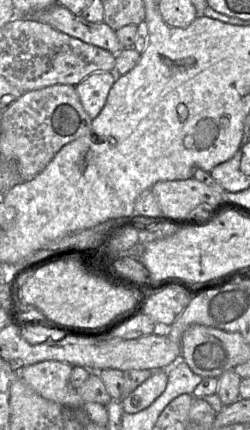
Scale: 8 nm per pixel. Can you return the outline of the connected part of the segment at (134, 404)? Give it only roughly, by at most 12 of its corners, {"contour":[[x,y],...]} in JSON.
{"contour":[[168,369],[152,376],[121,401],[123,412],[138,413],[166,389]]}

